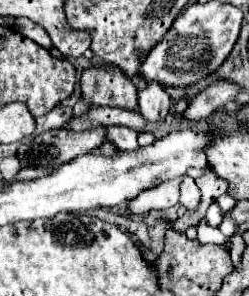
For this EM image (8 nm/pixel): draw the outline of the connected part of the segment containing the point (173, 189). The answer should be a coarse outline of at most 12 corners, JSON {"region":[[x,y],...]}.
{"region":[[182,178],[144,190],[128,202],[138,216],[178,204]]}

